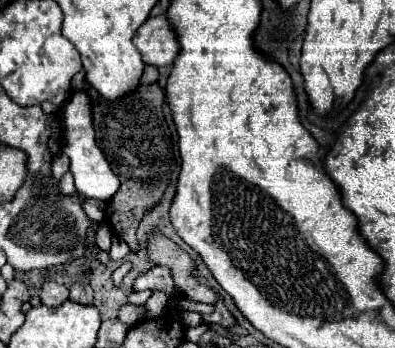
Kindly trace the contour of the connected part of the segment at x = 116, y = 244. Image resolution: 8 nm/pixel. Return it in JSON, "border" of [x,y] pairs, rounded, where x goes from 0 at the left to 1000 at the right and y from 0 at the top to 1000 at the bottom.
{"border":[[[291,681],[291,687],[286,687],[286,710],[281,710],[276,733],[281,733],[281,744],[286,744],[286,750],[306,750],[327,721],[332,721],[332,716],[327,716],[327,704],[322,704],[316,693],[306,693],[301,681]]]}

